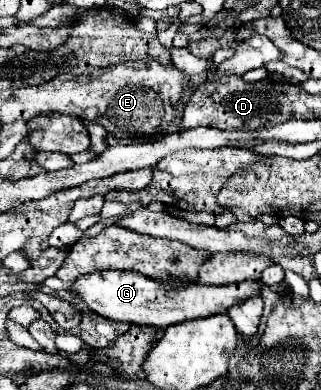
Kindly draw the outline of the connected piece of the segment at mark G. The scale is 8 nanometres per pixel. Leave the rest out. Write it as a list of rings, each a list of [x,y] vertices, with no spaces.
[[[94,271],[78,275],[72,281],[72,293],[94,313],[110,319],[124,321],[130,325],[152,325],[166,329],[168,325],[202,319],[218,313],[226,313],[232,303],[240,303],[252,295],[260,295],[260,281],[242,281],[230,285],[190,285],[180,289],[164,287],[146,275],[128,271]]]

